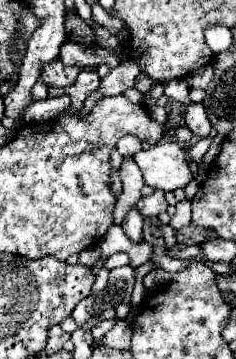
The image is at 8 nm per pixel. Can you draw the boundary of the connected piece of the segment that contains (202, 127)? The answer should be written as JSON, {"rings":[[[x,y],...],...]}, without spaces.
{"rings":[[[190,104],[186,106],[186,114],[184,114],[184,122],[186,126],[198,134],[198,136],[208,136],[210,134],[210,120],[206,116],[206,110],[202,104]]]}

